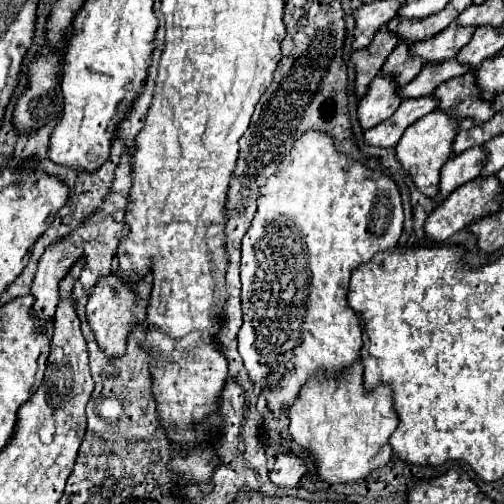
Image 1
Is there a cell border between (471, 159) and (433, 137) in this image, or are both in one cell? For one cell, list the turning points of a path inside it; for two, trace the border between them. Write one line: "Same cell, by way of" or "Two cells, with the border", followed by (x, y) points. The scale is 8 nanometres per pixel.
Two cells, with the border (434, 200), (438, 197), (442, 166), (444, 166), (444, 164), (453, 155)

